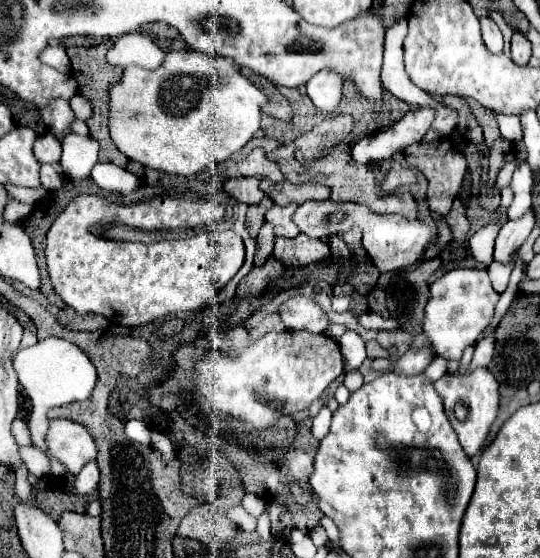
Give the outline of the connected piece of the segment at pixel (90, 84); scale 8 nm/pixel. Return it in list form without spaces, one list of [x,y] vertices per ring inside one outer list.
[[[111,41],[109,43],[101,43],[101,45],[93,45],[93,47],[69,47],[67,53],[73,61],[73,77],[77,81],[77,87],[79,87],[79,93],[85,95],[91,105],[93,105],[93,117],[87,121],[87,127],[91,131],[91,137],[95,141],[99,141],[99,161],[105,163],[105,161],[111,161],[111,163],[117,163],[117,165],[127,165],[129,159],[115,149],[111,137],[109,137],[109,127],[107,127],[107,119],[109,119],[109,89],[111,85],[115,85],[119,79],[121,79],[121,71],[113,69],[107,65],[105,61],[105,53],[111,49]]]

